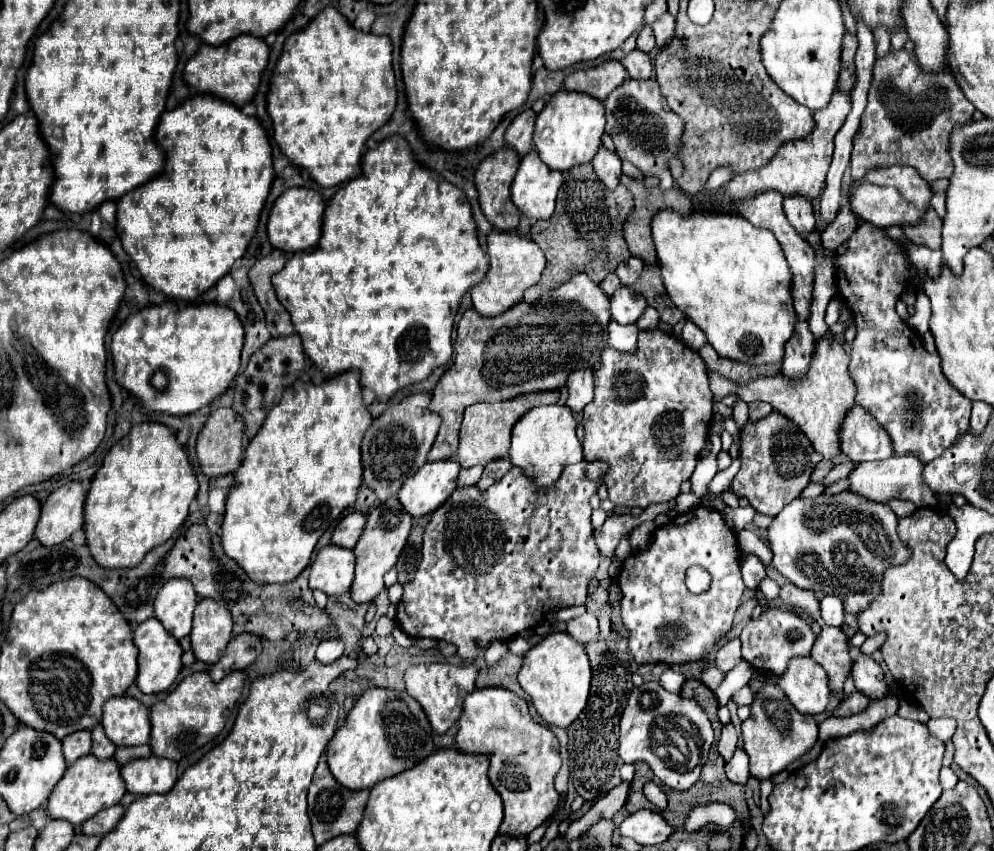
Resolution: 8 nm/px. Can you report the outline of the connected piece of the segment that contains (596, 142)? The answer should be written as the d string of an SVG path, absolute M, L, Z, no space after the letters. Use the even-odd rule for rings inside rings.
M566 90L556 92L536 118L534 146L546 166L552 170L570 170L576 164L588 164L600 148L604 134L604 104L588 94L572 94Z

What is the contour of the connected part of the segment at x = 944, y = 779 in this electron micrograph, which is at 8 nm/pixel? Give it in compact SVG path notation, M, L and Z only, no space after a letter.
M942 768L942 772L940 772L940 782L942 782L944 790L950 790L950 788L954 788L954 786L956 786L958 776L954 774L954 770L952 770L952 768Z

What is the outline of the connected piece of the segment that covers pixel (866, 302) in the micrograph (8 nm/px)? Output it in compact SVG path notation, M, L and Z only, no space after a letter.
M864 222L856 228L852 238L836 250L834 266L838 294L850 308L858 330L850 354L850 376L856 384L856 404L860 402L860 406L866 412L870 412L880 422L880 426L890 434L896 454L910 452L920 456L920 460L928 464L934 458L938 458L946 448L950 448L958 440L958 436L962 436L968 430L972 402L950 386L950 382L942 374L940 356L930 354L922 344L922 338L904 320L900 320L900 316L894 310L904 290L904 284L908 282L906 256L908 252L902 248L902 244L890 240L882 228Z

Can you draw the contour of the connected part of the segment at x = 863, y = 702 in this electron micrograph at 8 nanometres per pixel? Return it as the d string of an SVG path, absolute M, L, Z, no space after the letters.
M852 692L848 698L844 698L840 704L838 704L838 708L832 712L834 716L850 716L850 714L858 714L858 712L862 712L866 706L868 706L868 696L864 696L862 692Z

